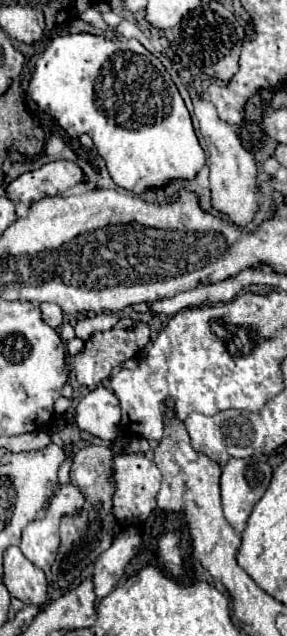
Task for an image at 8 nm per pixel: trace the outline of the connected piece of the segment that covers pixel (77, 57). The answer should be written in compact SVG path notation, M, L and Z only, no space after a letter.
M69 33L55 37L35 63L29 95L39 109L51 115L69 135L91 135L99 155L107 163L111 179L127 191L143 193L149 187L163 187L173 179L193 179L205 165L205 153L199 147L189 111L171 81L171 75L163 63L143 47L139 55L101 35Z

